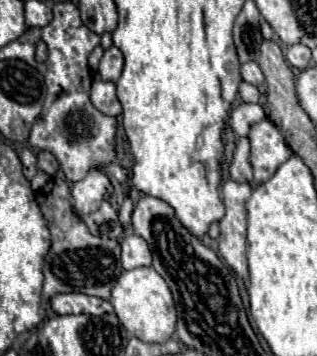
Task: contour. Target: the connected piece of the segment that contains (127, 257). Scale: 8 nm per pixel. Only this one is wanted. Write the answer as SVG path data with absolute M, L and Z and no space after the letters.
M129 235L121 241L121 265L123 269L151 265L151 251L139 235Z

